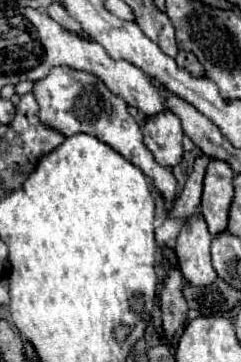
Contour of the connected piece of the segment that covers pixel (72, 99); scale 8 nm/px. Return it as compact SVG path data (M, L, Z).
M55 67L51 75L35 83L33 95L39 103L39 119L45 125L55 127L65 137L71 137L77 133L89 133L99 141L103 141L105 145L109 145L111 149L115 149L117 153L121 153L127 161L137 165L155 183L155 189L165 199L165 211L171 211L177 195L175 175L153 159L151 151L143 143L143 135L137 121L127 113L127 103L123 103L123 99L107 91L107 87L103 87L103 83L95 79L95 75L85 71L71 71L69 67Z

